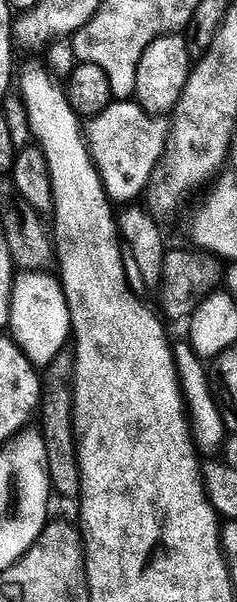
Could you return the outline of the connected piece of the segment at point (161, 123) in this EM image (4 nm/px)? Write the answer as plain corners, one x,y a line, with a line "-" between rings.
136,102
111,103
103,114
88,121
89,153
110,201
121,206
136,201
133,199
152,182
153,175
162,167
166,149
170,147
170,135
171,124
164,115
151,113

